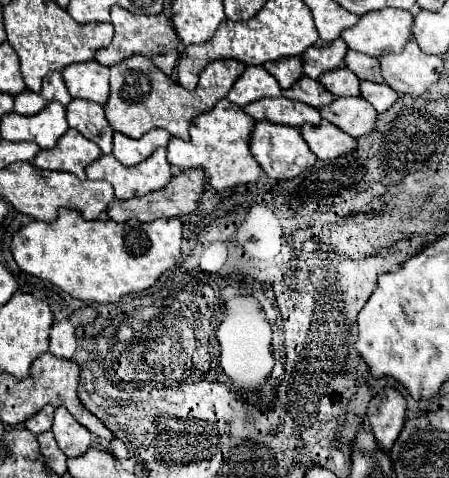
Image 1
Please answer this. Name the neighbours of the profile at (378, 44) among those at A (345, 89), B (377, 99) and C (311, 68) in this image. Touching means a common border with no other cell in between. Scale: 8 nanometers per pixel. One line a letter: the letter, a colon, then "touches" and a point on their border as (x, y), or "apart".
A: apart
B: apart
C: touches (345, 42)

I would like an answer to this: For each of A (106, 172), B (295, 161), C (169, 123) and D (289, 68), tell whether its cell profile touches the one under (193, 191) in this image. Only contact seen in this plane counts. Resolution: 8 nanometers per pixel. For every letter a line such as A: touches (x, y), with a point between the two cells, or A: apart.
A: touches (143, 194)
B: apart
C: apart
D: apart

